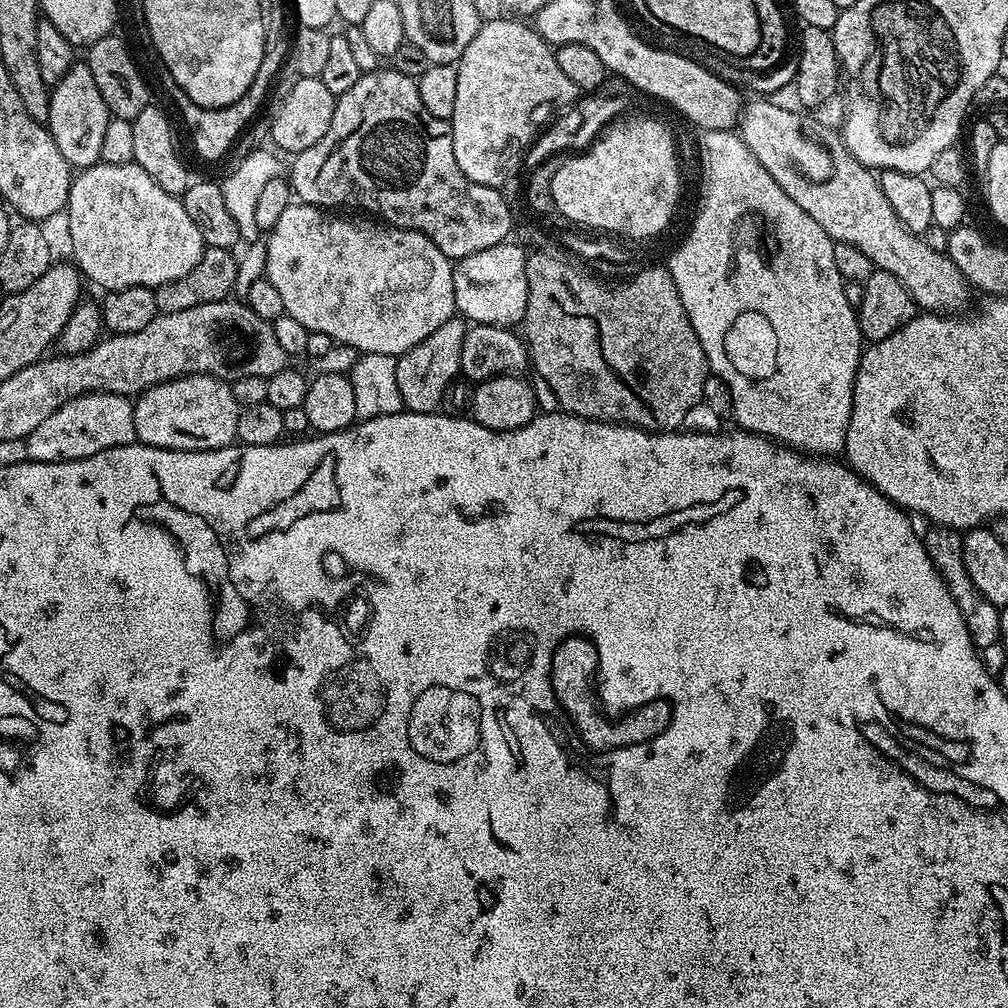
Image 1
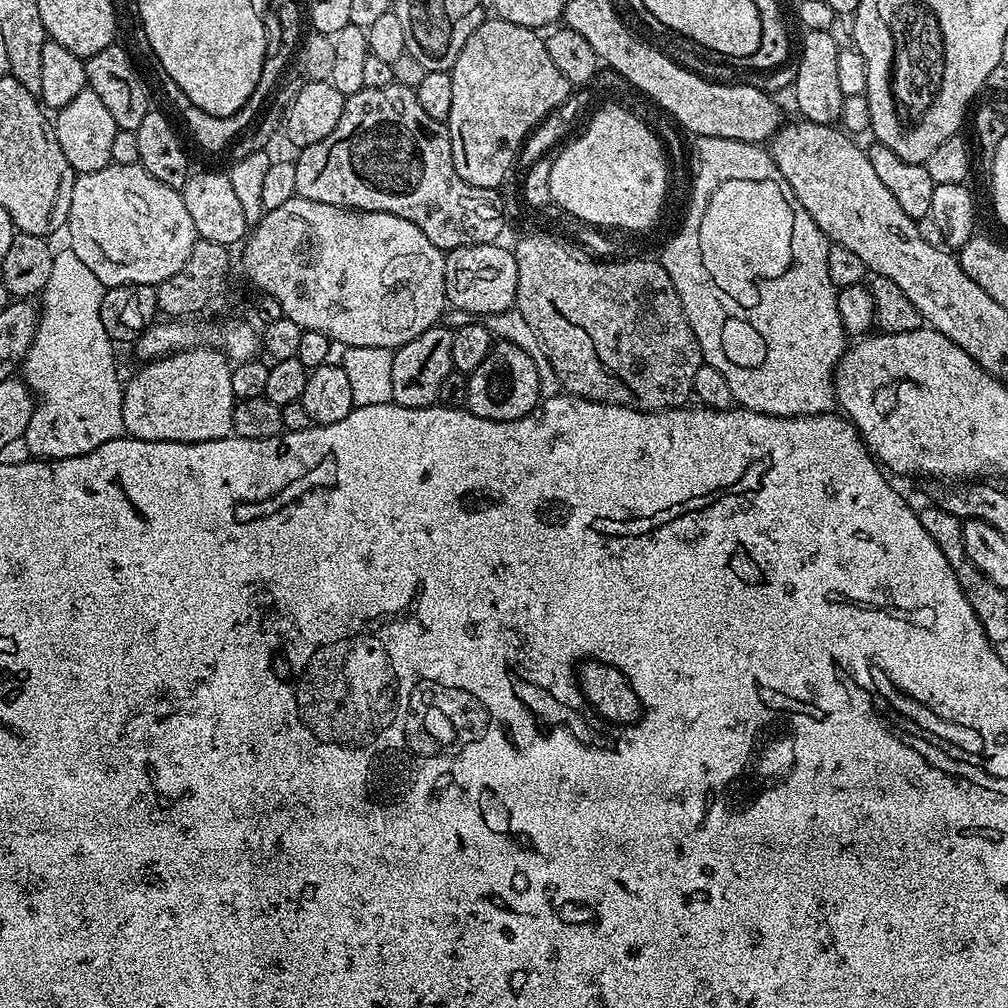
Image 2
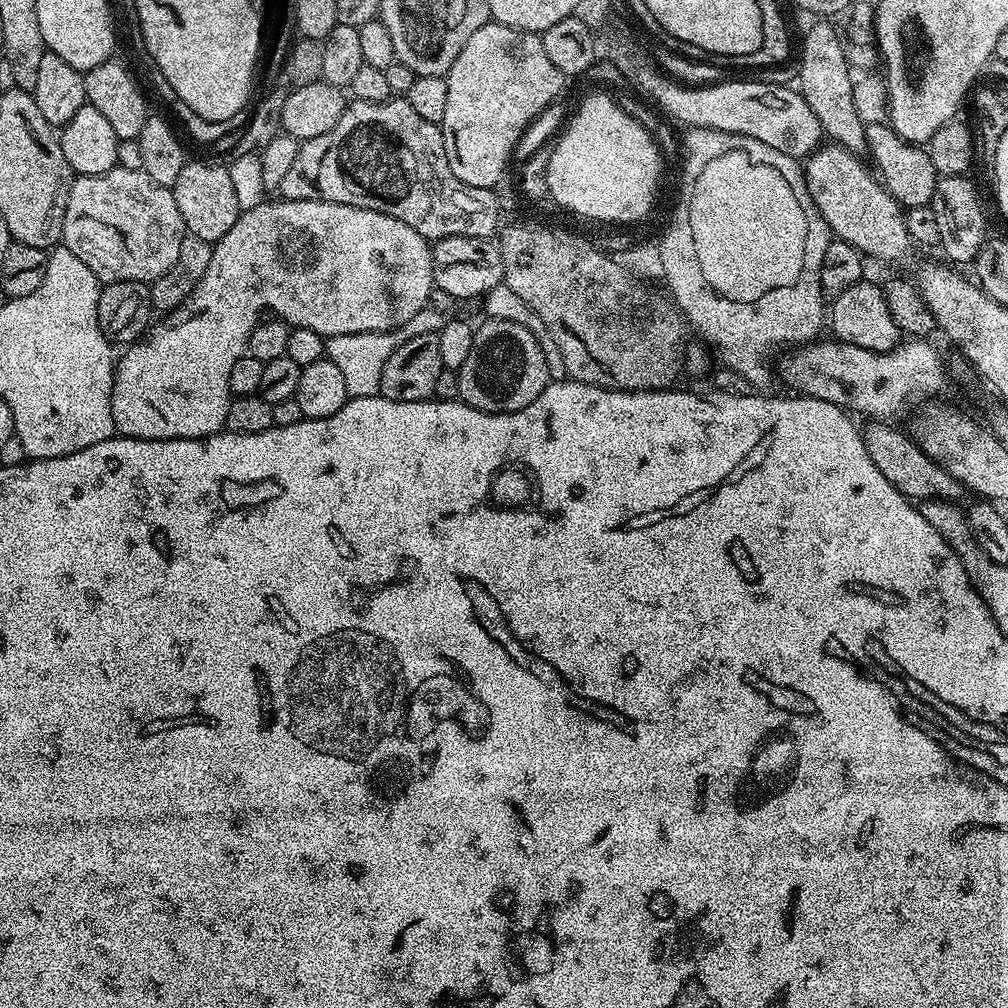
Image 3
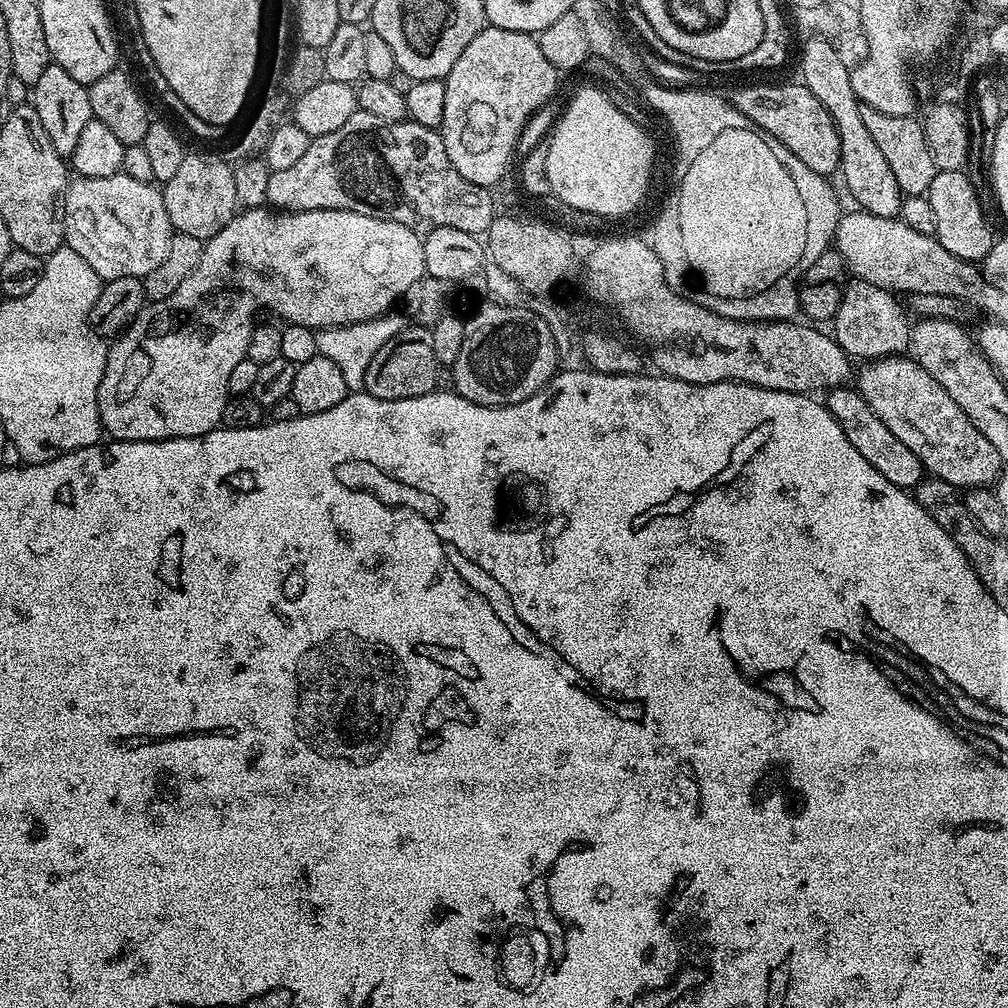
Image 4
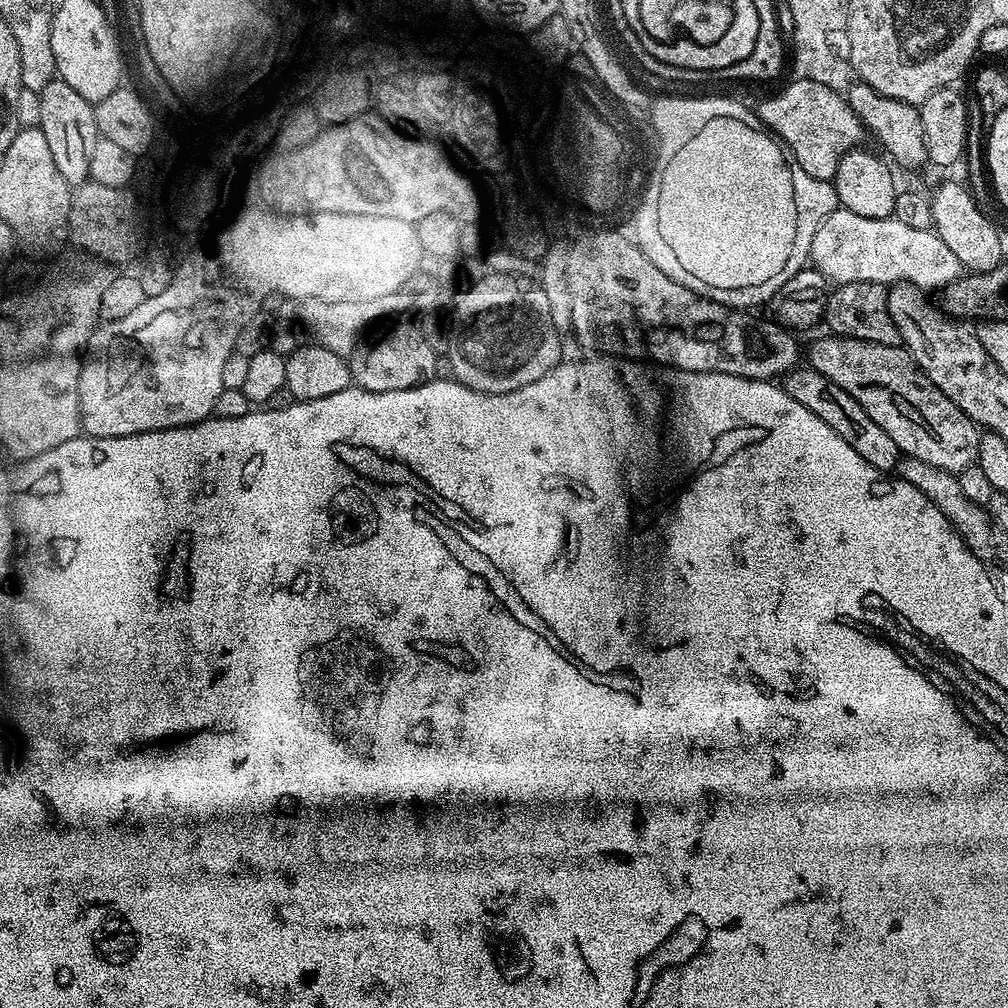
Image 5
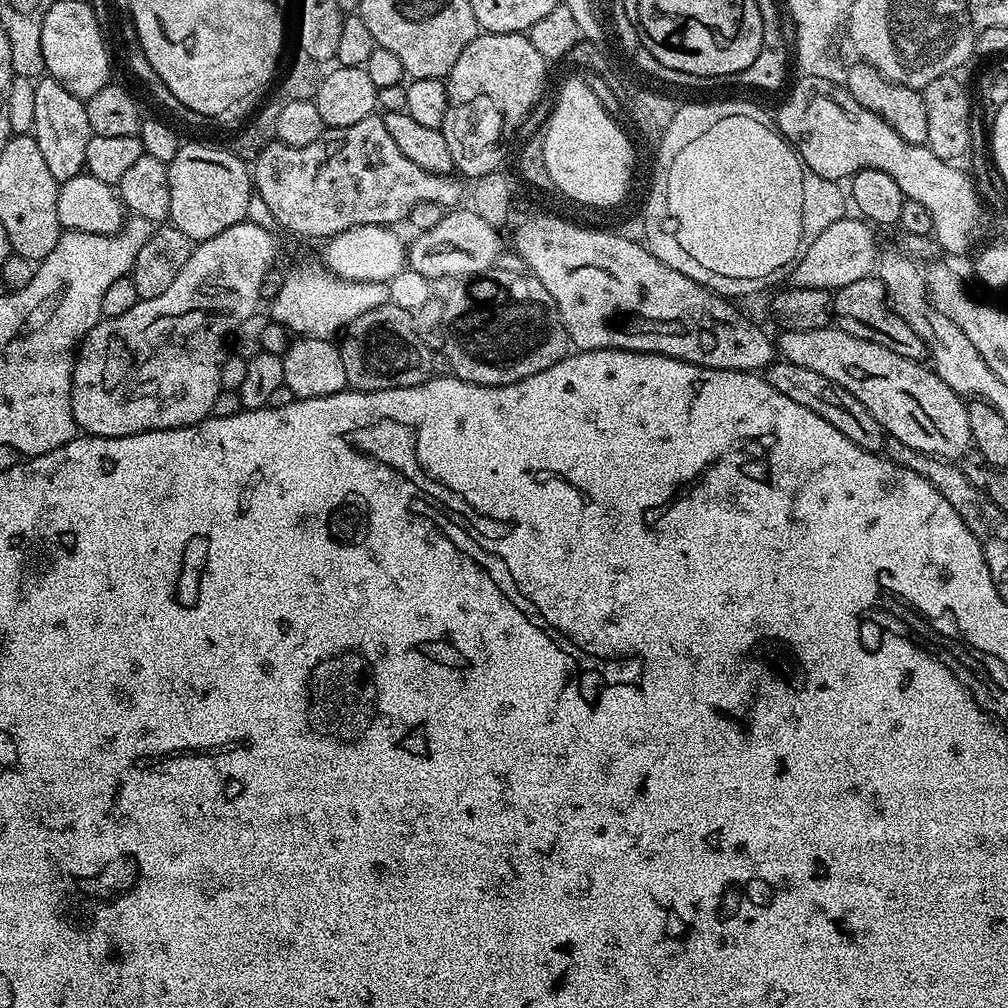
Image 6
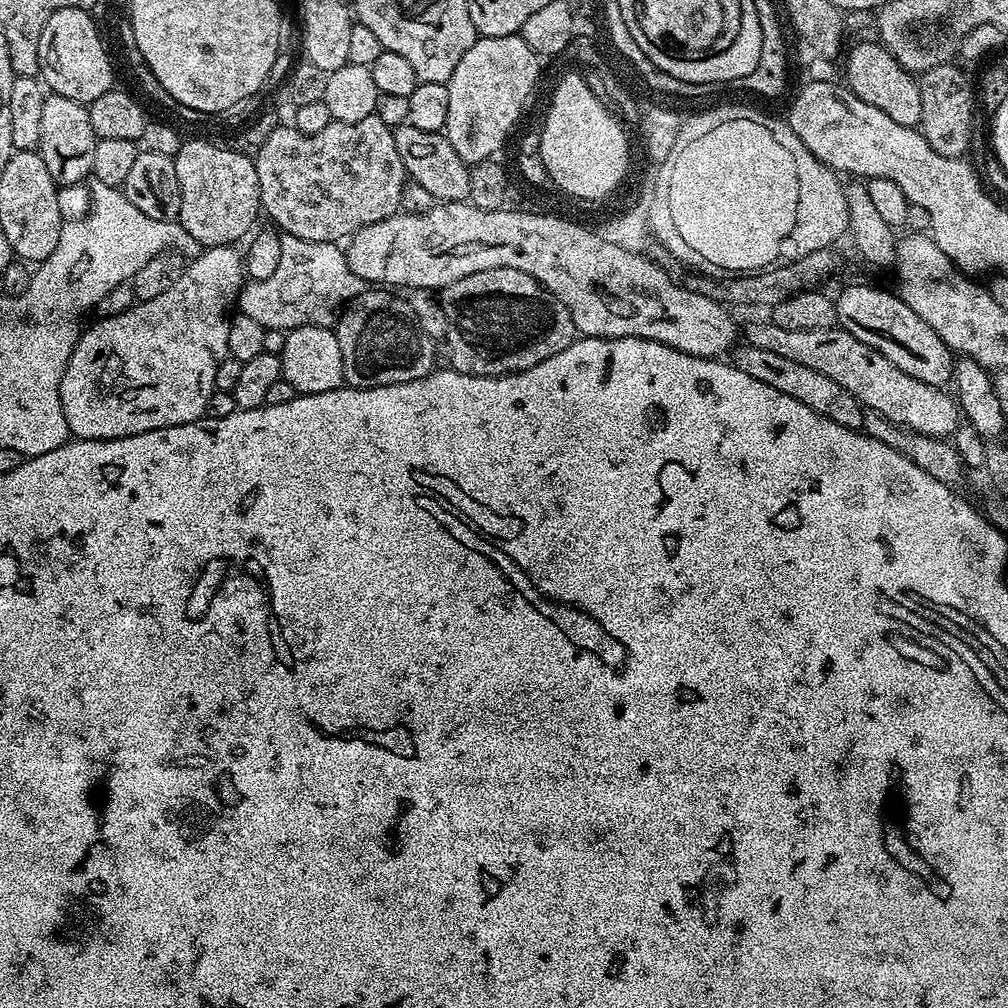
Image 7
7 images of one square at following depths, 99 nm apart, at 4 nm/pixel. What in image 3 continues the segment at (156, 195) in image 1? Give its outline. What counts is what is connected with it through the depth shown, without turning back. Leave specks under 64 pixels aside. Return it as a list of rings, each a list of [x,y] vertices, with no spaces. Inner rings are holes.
[[[119,166],[106,174],[93,176],[76,176],[70,186],[70,198],[66,202],[64,215],[63,247],[70,249],[101,282],[113,280],[156,280],[174,262],[178,262],[178,250],[182,250],[182,238],[186,229],[182,222],[182,214],[178,214],[178,202],[174,202],[171,188],[158,186],[154,178],[150,178],[142,170],[126,170]]]

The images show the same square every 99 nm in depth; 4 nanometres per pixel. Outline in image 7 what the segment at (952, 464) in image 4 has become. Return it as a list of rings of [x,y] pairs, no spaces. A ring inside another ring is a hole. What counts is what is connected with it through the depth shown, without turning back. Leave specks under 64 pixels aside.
[[[771,322],[765,324],[743,325],[742,336],[747,343],[758,346],[758,350],[770,350],[779,354],[781,358],[787,358],[798,362],[798,366],[810,366],[810,370],[818,370],[826,374],[826,378],[834,378],[838,386],[850,390],[854,398],[869,412],[881,412],[887,420],[899,424],[901,428],[908,428],[911,432],[921,432],[927,436],[937,438],[948,438],[955,433],[962,420],[962,413],[957,401],[951,395],[944,393],[943,387],[935,388],[918,378],[910,378],[910,374],[902,374],[894,362],[882,358],[878,350],[866,346],[866,342],[858,342],[854,334],[839,326],[827,328],[826,330],[786,330],[783,326]]]

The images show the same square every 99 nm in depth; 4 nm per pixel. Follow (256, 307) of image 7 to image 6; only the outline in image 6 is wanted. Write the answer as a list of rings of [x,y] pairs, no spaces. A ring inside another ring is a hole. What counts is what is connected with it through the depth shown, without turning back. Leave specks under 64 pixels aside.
[[[308,260],[297,268],[287,270],[284,284],[271,301],[270,316],[275,323],[283,324],[289,333],[297,337],[309,336],[332,340],[339,337],[354,318],[374,310],[386,303],[382,294],[385,282],[362,282],[361,280],[344,280],[336,276],[323,263]]]

